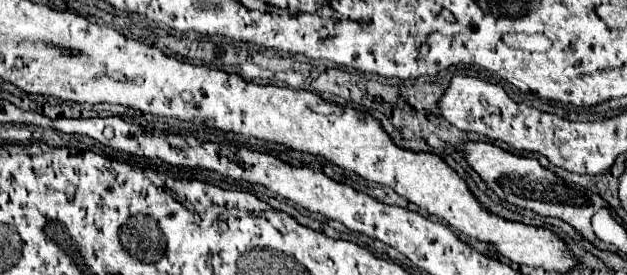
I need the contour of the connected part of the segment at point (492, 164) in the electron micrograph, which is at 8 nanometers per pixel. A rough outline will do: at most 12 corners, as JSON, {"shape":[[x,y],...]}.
{"shape":[[491,143],[457,151],[499,199],[569,223],[599,247],[607,203],[533,157]]}

